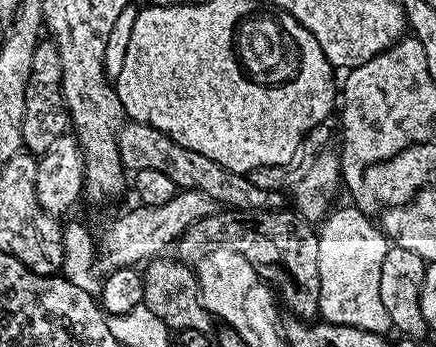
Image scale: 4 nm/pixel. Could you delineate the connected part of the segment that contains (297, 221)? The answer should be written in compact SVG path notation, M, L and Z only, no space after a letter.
M227 209L194 223L183 234L183 238L178 240L177 248L179 247L180 256L195 254L198 256L216 245L231 247L245 256L249 265L253 265L255 272L267 280L277 292L282 306L286 310L288 307L295 314L292 316L303 321L311 321L319 315L321 277L318 276L318 234L316 228L302 215L291 209L278 211Z

